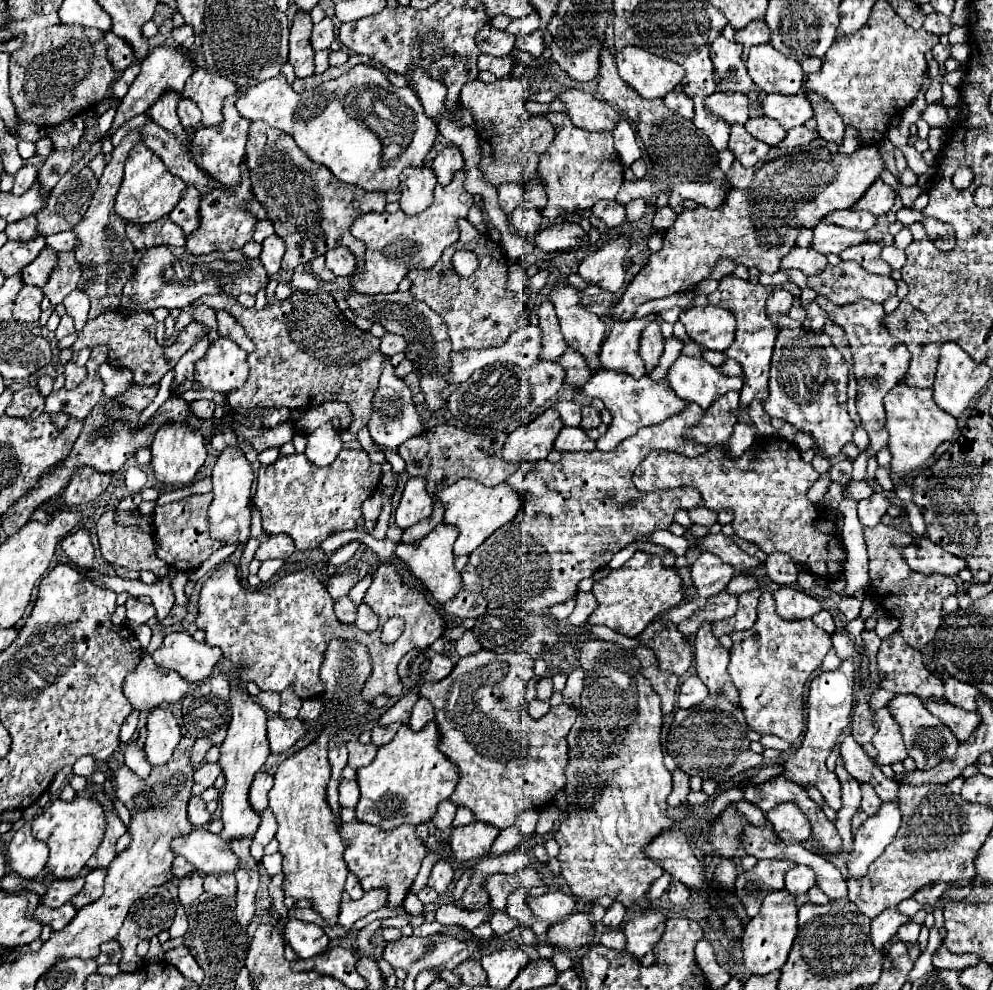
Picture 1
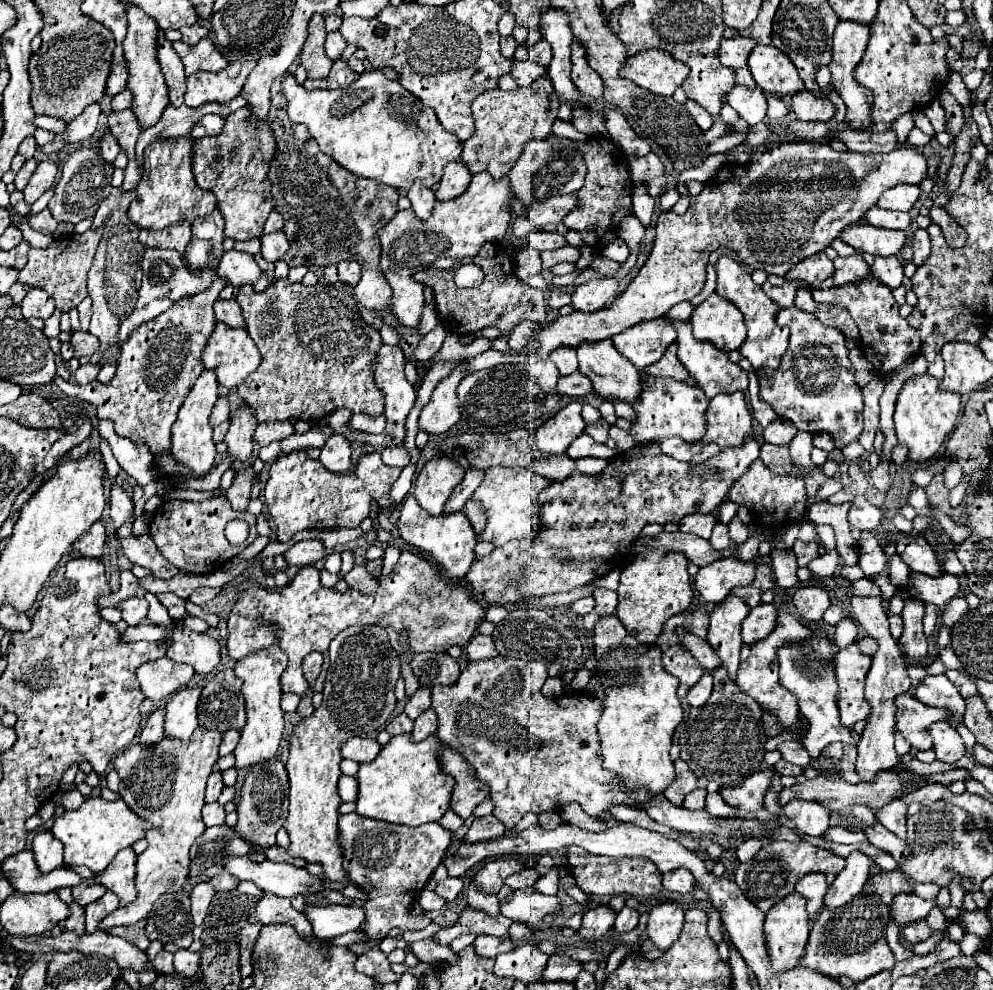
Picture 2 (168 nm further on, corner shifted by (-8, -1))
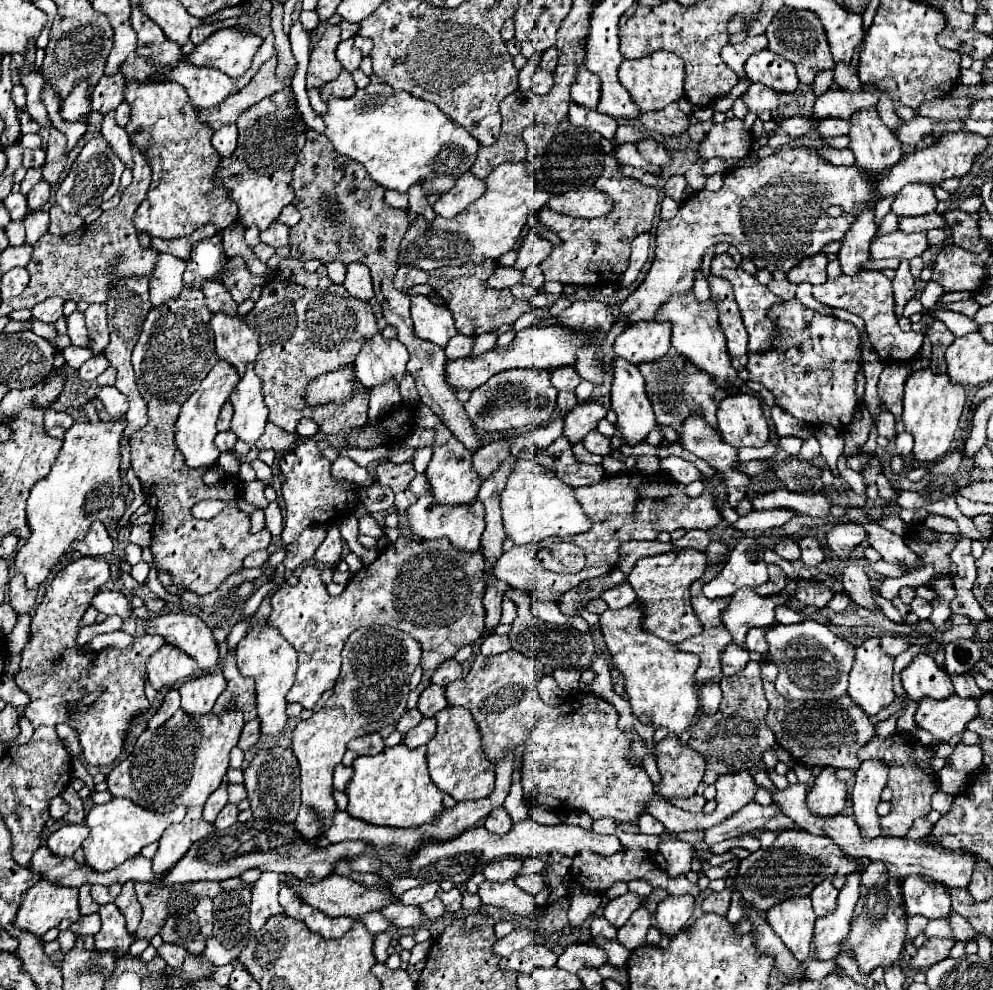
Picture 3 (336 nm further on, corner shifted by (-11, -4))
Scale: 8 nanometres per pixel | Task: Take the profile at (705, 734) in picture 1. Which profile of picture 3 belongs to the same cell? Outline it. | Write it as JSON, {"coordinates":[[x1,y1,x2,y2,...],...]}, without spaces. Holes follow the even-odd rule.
{"coordinates":[[750,661,736,677,720,681,724,699,720,703,718,713,700,715,694,725,690,725,690,741,688,745,698,751,706,759,706,775,704,783,712,785,720,775,732,773,738,769,756,771,762,765,762,753,776,745,772,729,766,727,766,711,768,701,764,697,762,679,760,679,760,663]]}

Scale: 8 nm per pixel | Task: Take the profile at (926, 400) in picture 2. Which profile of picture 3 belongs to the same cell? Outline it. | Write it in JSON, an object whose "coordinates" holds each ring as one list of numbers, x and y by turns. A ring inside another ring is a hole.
{"coordinates":[[926,367,926,369,914,371,906,379,902,419,904,419,906,431,914,437,914,457,918,461,932,463,950,451,964,403,966,403,964,387,950,383,946,373,938,375,930,367]]}

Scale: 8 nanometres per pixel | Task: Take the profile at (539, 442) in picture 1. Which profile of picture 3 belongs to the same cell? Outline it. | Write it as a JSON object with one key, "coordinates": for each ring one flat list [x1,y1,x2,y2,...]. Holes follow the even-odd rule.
{"coordinates":[[590,401,586,405,576,405,564,419,564,435,570,443,580,443,582,437,598,427,598,421,606,417,606,409,602,403]]}

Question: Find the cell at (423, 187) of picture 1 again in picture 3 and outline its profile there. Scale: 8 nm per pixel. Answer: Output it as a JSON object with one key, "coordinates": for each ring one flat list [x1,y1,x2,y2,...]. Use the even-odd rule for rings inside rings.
{"coordinates":[[412,185,408,189,408,211,422,215,426,221,434,221,434,217,436,217,436,213,432,211,432,205,428,203,428,197,420,185]]}

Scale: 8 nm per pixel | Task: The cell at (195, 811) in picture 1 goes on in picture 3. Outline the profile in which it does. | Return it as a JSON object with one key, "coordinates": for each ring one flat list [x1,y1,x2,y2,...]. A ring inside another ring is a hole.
{"coordinates":[[228,803,222,811,220,811,220,815,218,815,218,819,216,819,216,823,214,823,214,827,216,829,226,829,226,827,232,827,234,823,236,823,236,819,238,819,238,807,236,805,232,805,232,803]]}

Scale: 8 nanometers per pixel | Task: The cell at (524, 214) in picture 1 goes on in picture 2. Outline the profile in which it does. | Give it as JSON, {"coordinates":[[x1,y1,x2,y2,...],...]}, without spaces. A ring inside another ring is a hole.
{"coordinates":[[565,194,565,196,553,196,543,202,532,204,527,209,527,216,533,226,541,228,551,222,561,222,577,204,575,194]]}

